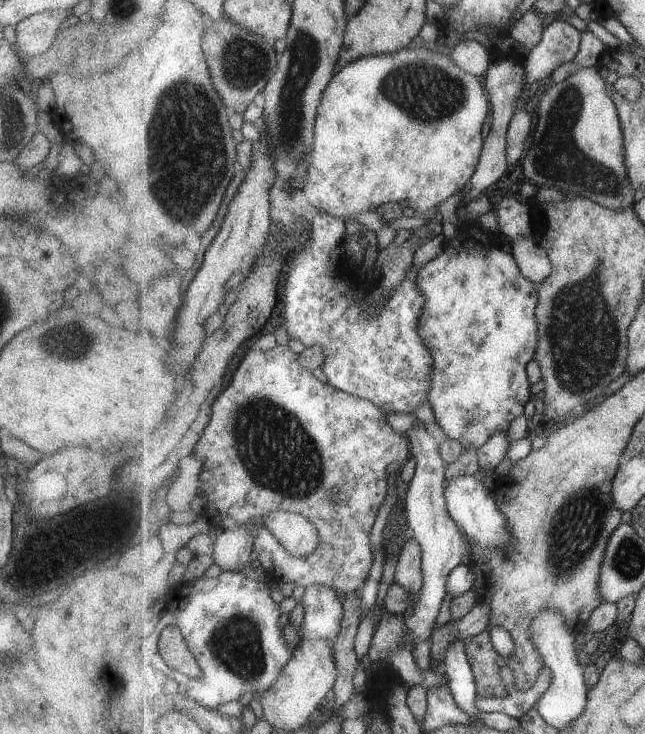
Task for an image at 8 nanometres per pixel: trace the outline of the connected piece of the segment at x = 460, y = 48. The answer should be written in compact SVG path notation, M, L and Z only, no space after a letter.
M462 40L451 50L451 56L463 70L475 76L483 76L492 63L490 50L476 41Z

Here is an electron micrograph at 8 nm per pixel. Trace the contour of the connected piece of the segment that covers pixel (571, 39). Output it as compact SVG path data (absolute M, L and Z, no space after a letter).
M555 20L544 30L541 42L525 60L527 87L549 77L563 64L574 60L582 43L582 33L564 20Z

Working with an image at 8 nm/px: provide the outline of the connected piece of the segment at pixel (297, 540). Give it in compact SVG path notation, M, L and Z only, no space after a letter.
M273 512L264 514L262 521L293 556L308 557L320 545L318 528L302 514Z

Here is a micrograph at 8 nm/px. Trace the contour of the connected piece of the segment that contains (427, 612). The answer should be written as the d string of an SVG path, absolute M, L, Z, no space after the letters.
M417 424L406 432L406 436L412 446L411 456L415 460L416 467L414 476L408 484L404 512L411 534L422 546L424 570L424 585L416 598L412 612L407 615L406 623L420 641L432 636L435 630L433 624L439 616L441 604L449 601L447 590L449 575L454 568L468 562L472 550L469 542L463 540L460 528L448 509L445 491L446 472L450 464L442 457L437 438L429 432L429 428Z

